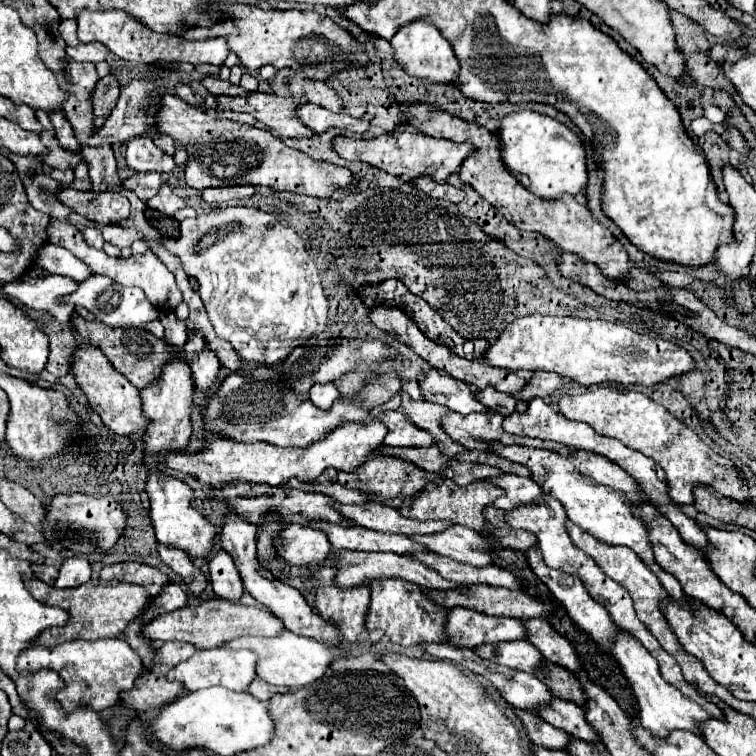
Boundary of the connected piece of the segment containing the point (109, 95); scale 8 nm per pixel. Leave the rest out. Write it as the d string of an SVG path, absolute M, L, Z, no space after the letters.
M108 74L106 78L100 78L100 82L96 84L96 88L92 92L96 130L100 128L100 124L104 124L104 120L108 118L108 112L112 112L112 108L116 106L118 94L120 94L120 84L118 84L114 74Z

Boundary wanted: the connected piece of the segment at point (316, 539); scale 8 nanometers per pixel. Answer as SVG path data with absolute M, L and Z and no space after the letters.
M288 524L286 530L280 532L276 540L276 550L280 552L280 556L284 556L284 560L288 560L288 564L308 566L324 562L332 546L324 530L300 524Z

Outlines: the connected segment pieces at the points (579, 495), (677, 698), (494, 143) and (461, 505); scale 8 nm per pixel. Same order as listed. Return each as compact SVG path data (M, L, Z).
M494 446L494 452L512 462L528 466L532 470L532 478L536 480L536 484L540 484L548 496L556 498L566 508L566 514L574 524L578 524L582 530L590 532L596 540L604 544L626 546L634 550L638 558L658 576L662 586L678 604L684 606L690 604L680 582L656 564L652 544L648 540L648 526L642 518L636 518L632 512L634 502L648 502L648 498L642 492L642 488L628 474L622 472L620 466L612 464L606 458L600 458L598 454L584 450L572 450L570 456L560 456L550 450L526 446Z
M620 634L614 642L614 656L622 666L624 676L628 678L638 704L640 704L640 724L654 736L654 738L668 738L670 732L674 730L688 730L694 732L696 736L702 736L700 730L700 722L708 720L710 714L706 710L702 710L696 702L688 700L682 696L680 690L676 690L672 684L668 684L658 670L656 660L646 652L646 648L632 636L628 634Z
M414 104L408 110L408 122L418 128L420 132L436 138L448 138L452 142L464 142L470 140L478 150L468 156L460 168L462 182L470 184L486 202L490 202L510 224L514 224L518 230L530 230L540 232L542 236L550 238L560 250L576 254L584 258L586 262L594 262L606 276L612 276L614 280L628 280L630 278L630 258L624 252L624 246L616 236L610 234L606 226L602 226L598 220L592 218L590 210L584 204L578 204L574 196L564 194L558 200L544 200L526 190L518 180L508 172L508 168L502 164L500 148L498 148L498 136L488 132L486 128L480 128L476 124L464 124L464 120L450 116L446 112Z
M444 478L440 482L430 482L422 492L418 492L412 500L410 500L410 508L408 508L408 516L416 518L416 520L436 520L436 518L448 518L454 520L460 526L472 528L476 532L480 532L484 538L490 536L490 524L484 518L482 510L486 504L492 504L496 498L500 498L504 494L504 490L488 480L476 480L470 482L466 486L458 486L454 480Z

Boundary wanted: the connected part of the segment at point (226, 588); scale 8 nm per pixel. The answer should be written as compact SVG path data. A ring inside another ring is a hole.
M218 550L214 558L208 560L208 568L210 568L212 588L220 598L238 600L242 596L244 588L240 574L236 572L236 564L226 550Z

